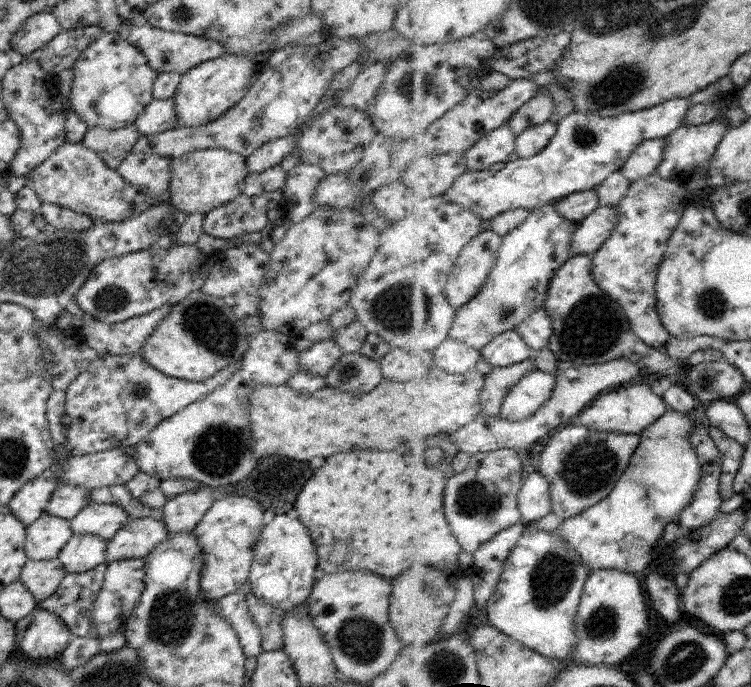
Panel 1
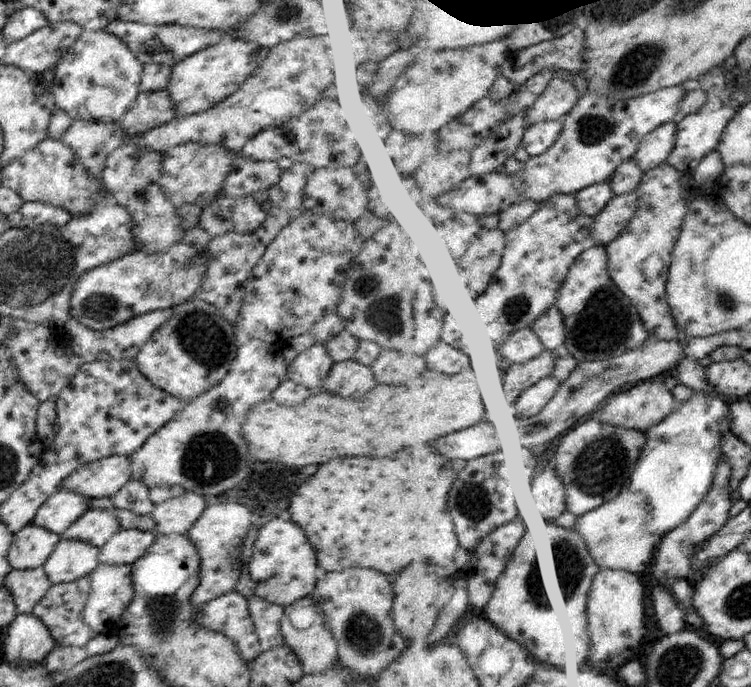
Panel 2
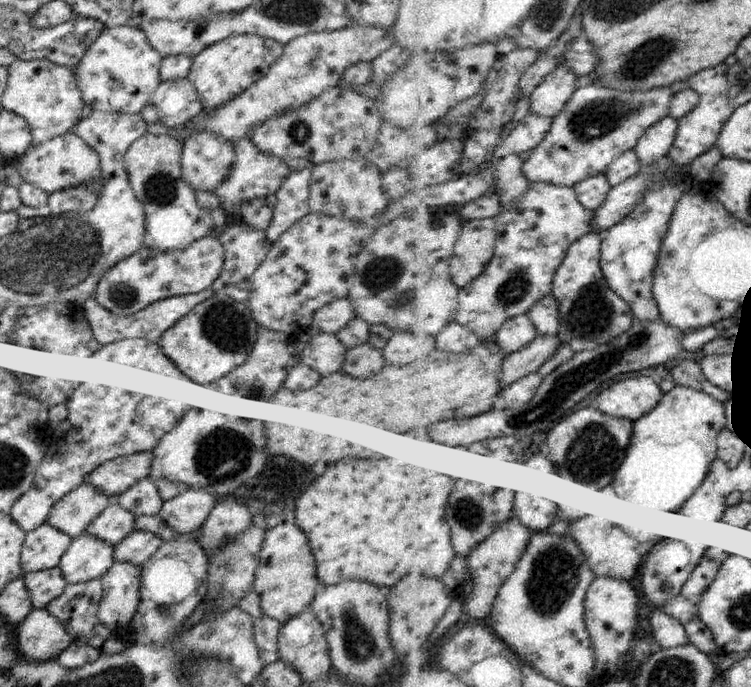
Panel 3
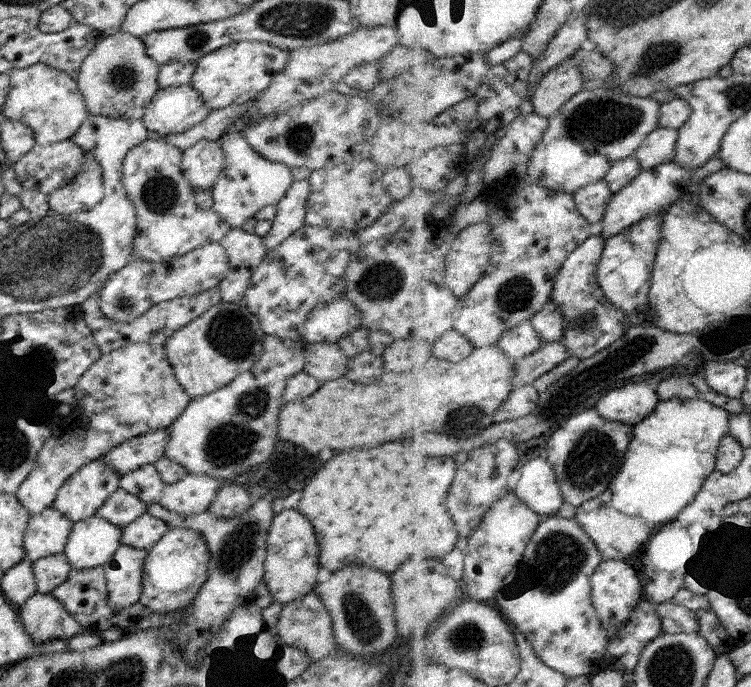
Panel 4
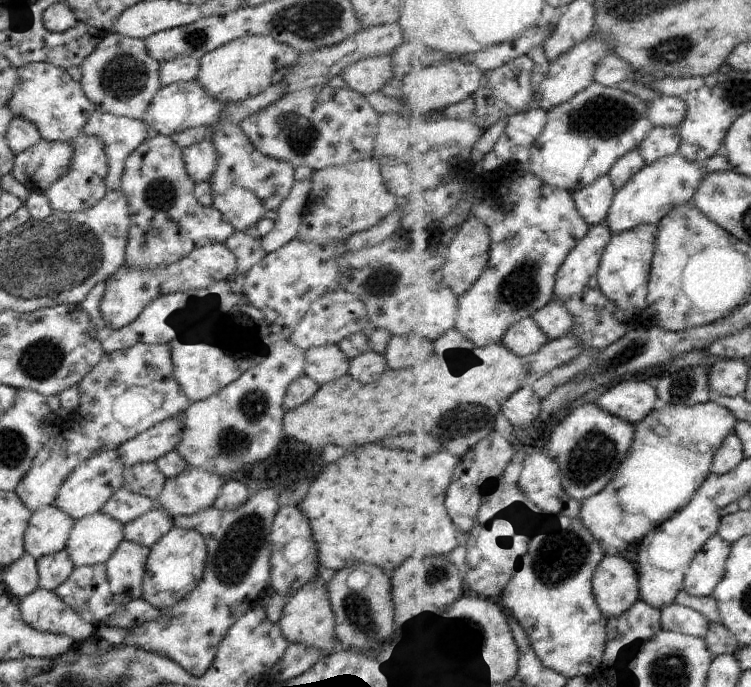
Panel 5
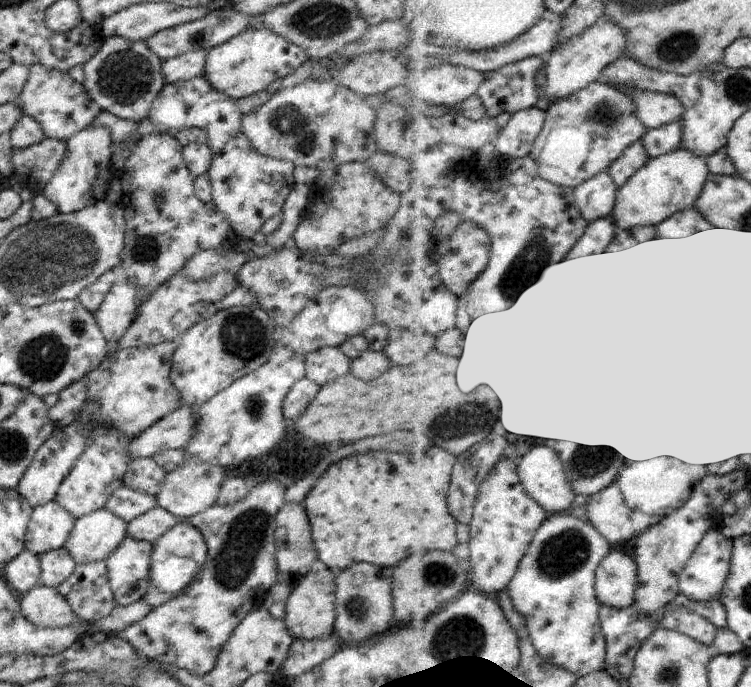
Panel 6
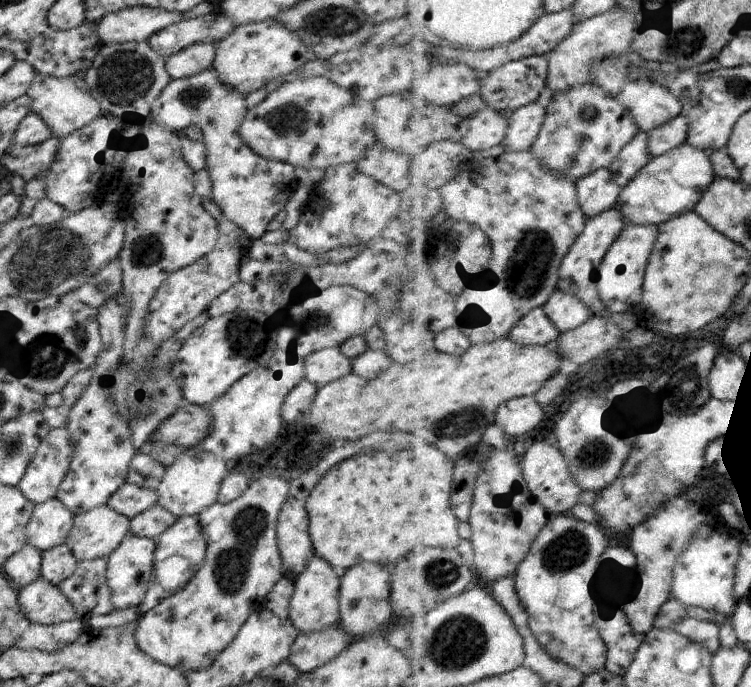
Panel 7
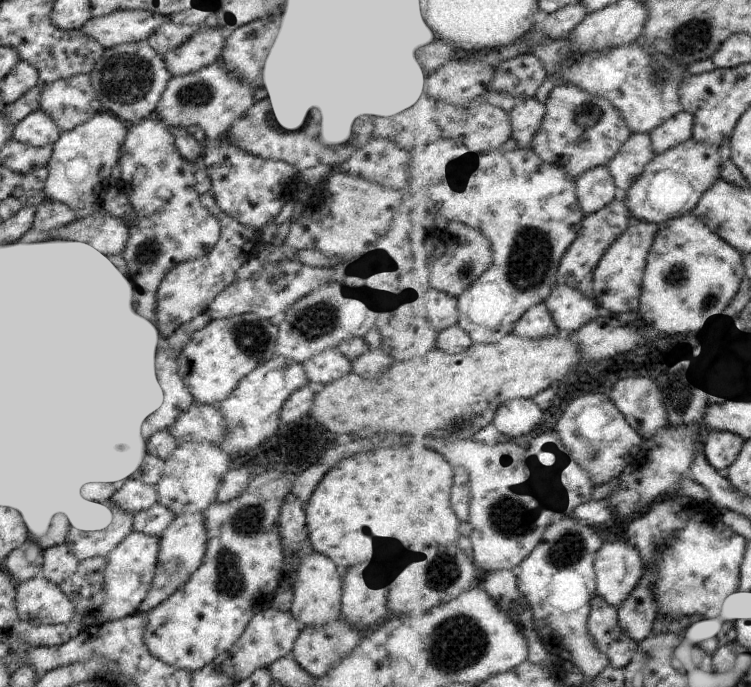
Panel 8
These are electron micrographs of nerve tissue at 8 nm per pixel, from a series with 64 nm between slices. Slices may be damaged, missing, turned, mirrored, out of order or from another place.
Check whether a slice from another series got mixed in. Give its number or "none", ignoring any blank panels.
none

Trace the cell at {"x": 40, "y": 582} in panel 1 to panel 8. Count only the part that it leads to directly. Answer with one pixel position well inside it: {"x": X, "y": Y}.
{"x": 58, "y": 565}

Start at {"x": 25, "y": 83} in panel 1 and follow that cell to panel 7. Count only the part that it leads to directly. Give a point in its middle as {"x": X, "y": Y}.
{"x": 64, "y": 104}

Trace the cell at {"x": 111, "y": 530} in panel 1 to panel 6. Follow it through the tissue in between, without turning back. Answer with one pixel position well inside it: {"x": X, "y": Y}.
{"x": 124, "y": 504}

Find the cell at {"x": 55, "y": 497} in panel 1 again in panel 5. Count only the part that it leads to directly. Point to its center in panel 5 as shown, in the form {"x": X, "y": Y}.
{"x": 90, "y": 484}

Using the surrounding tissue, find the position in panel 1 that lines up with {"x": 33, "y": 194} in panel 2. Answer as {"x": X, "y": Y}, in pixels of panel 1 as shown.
{"x": 54, "y": 193}

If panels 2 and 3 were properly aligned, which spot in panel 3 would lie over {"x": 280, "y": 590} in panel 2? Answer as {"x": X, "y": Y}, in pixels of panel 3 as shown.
{"x": 278, "y": 606}

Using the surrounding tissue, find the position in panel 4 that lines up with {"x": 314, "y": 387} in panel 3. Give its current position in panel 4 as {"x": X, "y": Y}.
{"x": 312, "y": 394}

